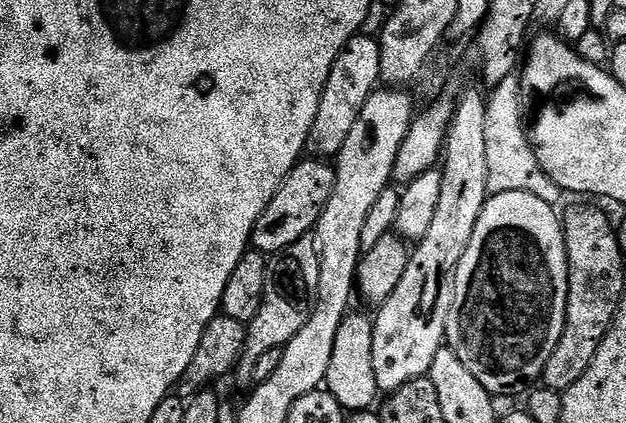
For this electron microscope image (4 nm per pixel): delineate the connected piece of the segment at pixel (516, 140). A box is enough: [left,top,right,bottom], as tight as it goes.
[485,76,559,199]

